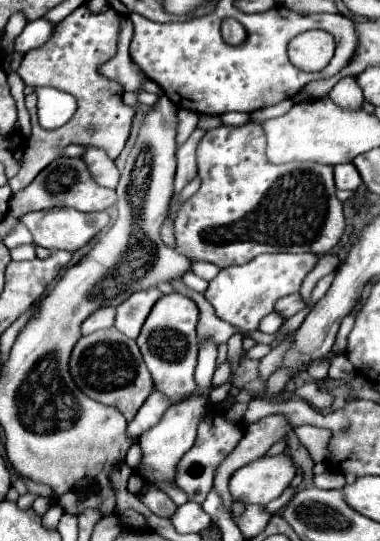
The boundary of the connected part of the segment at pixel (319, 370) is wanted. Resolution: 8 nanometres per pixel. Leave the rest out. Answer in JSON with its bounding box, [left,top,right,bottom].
[308,360,330,380]

